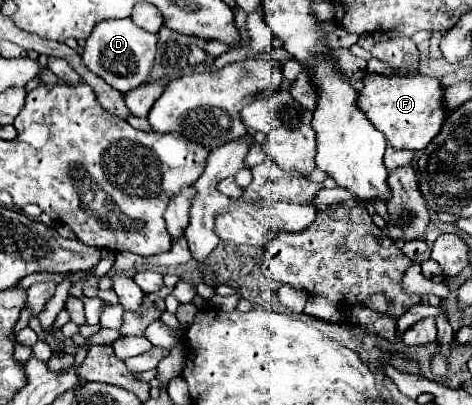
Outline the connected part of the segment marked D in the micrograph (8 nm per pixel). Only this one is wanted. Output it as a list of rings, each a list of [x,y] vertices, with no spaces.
[[[131,18],[105,20],[99,22],[99,26],[95,26],[91,36],[87,38],[83,50],[83,62],[91,72],[101,76],[111,88],[125,94],[127,90],[133,90],[149,80],[151,66],[155,62],[155,44],[157,34],[139,28]]]

